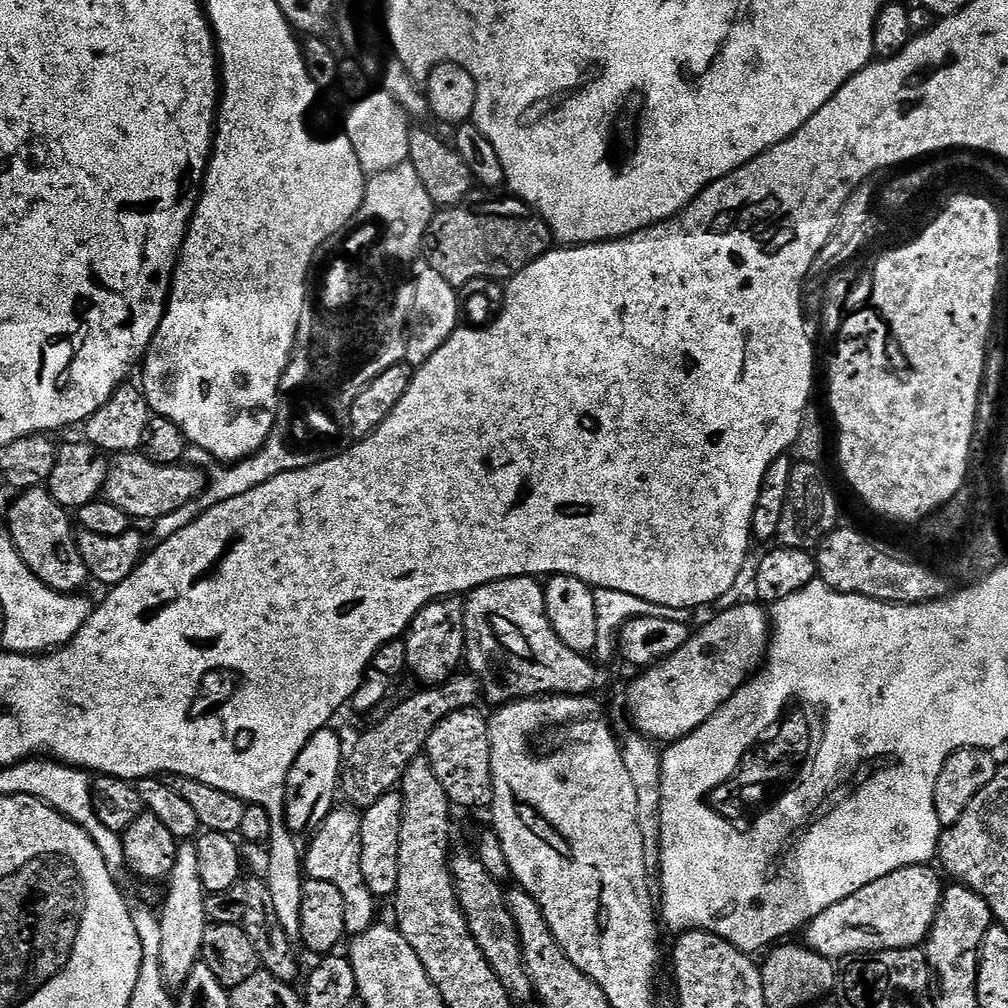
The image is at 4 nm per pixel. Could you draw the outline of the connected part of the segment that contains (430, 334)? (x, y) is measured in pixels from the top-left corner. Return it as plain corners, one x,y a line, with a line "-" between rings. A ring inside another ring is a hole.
417,258
410,267
410,283
415,287
415,299
412,314
407,322
406,354
403,363
411,364
413,369
421,368
426,361
438,350
442,350
444,343
449,340
456,329
461,327
460,300
461,293
434,266
427,258

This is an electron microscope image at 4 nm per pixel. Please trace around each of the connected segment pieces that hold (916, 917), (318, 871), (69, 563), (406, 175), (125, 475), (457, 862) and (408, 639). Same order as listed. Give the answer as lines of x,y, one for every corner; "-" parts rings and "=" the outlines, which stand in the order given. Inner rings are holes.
923,864
895,868
886,878
862,886
862,890
850,894
850,898
834,902
830,910
822,910
818,918
811,920
803,929
803,943
810,951
833,962
858,956
861,952
889,952
923,945
940,908
942,895
942,883
932,870
=
333,807
332,813
323,824
315,829
312,841
308,844
308,853
303,853
302,868
309,880
330,882
342,890
342,899
346,901
346,926
348,932
359,934
372,927
376,916
377,897
366,886
362,878
362,822
361,813
355,807
=
43,485
23,489
17,496
8,512
6,532
27,568
56,592
74,594
81,591
90,577
76,546
76,532
69,511
58,506
=
411,162
369,175
364,185
361,208
364,209
364,216
384,216
384,220
392,224
392,236
400,236
400,240
396,240
396,244
400,244
400,256
408,256
412,248
425,247
434,205
426,186
422,184
422,178
418,178
418,170
414,170
=
139,451
118,452
108,460
108,473
102,496
118,506
118,510
126,510
126,514
137,521
154,522
201,495
206,476
200,472
203,471
199,467
187,462
159,464
150,462
150,458
141,456
=
471,851
460,852
450,860
452,879
455,880
457,900
469,924
470,934
473,935
478,948
482,950
486,961
502,982
502,990
506,990
513,1005
528,1004
534,1000
534,989
528,968
524,964
524,951
518,938
518,930
514,918
508,909
505,885
495,880
487,873
486,868
=
459,595
433,600
432,603
424,608
420,608
418,614
408,623
408,631
403,637
404,645
406,646
406,658
408,659
407,671
409,673
413,672
413,674
421,680
421,685
431,686
434,684
444,684
450,677
457,675
459,668
456,667
458,667
459,664
461,667
462,661
464,660
464,606
465,601
461,599

